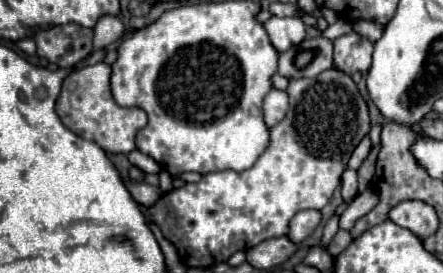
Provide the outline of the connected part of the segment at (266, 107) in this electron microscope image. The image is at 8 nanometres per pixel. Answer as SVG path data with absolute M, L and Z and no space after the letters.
M271 90L265 98L263 98L263 116L265 116L265 124L271 128L277 122L281 122L281 118L287 114L289 108L289 98L283 90Z

